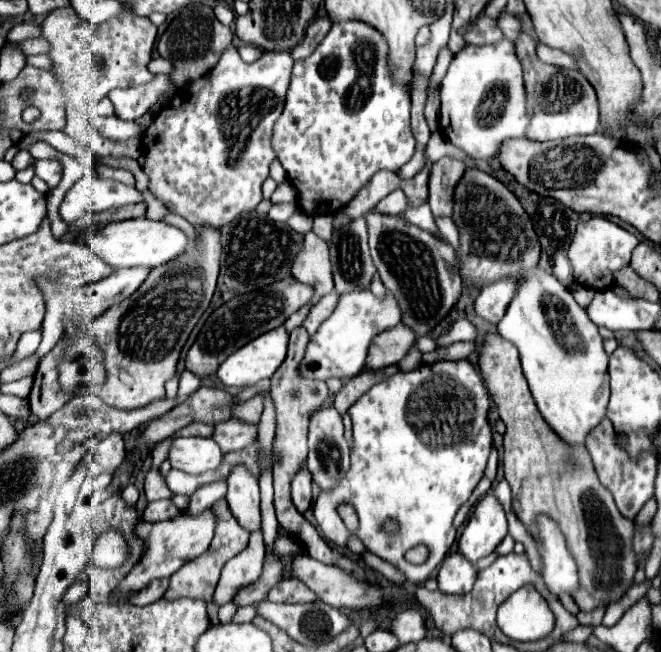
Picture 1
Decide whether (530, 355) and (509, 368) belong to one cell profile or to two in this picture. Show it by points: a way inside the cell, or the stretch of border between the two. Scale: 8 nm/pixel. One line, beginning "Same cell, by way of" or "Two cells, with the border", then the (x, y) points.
Two cells, with the border (498, 333), (502, 338), (512, 342), (518, 349), (521, 367), (536, 406), (544, 420), (556, 433)

